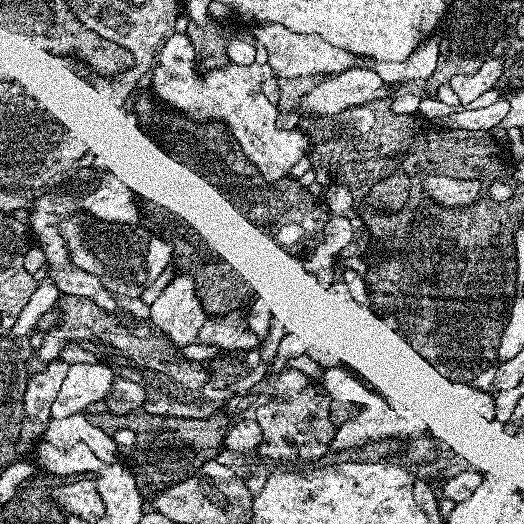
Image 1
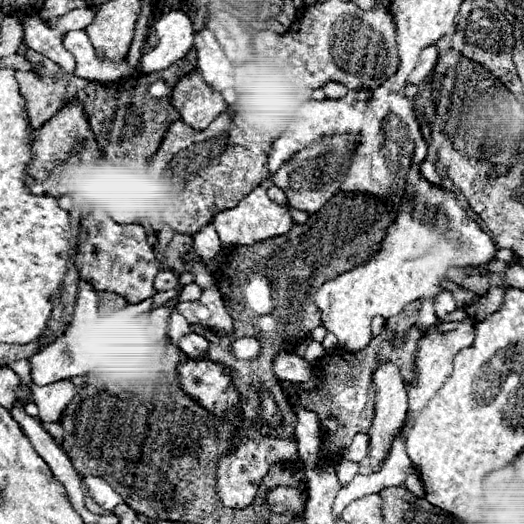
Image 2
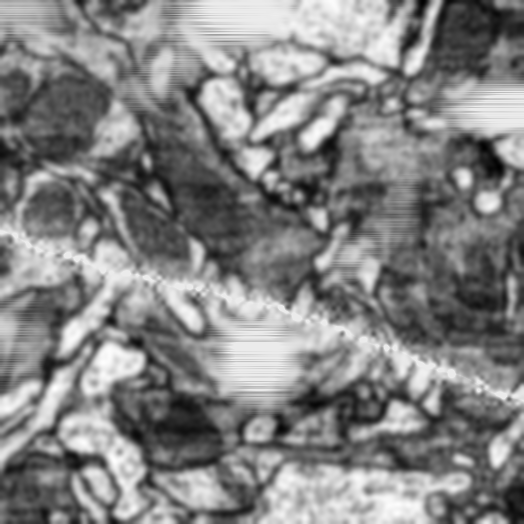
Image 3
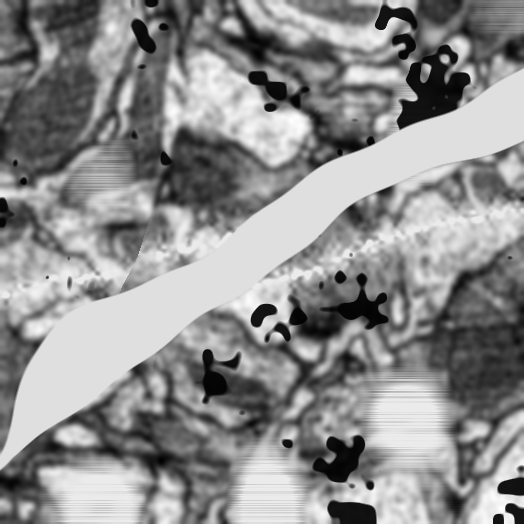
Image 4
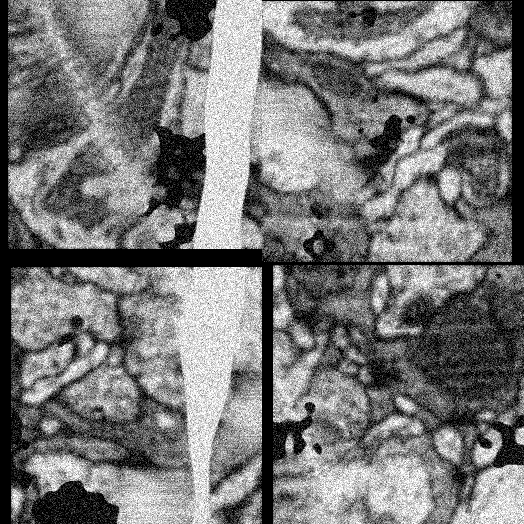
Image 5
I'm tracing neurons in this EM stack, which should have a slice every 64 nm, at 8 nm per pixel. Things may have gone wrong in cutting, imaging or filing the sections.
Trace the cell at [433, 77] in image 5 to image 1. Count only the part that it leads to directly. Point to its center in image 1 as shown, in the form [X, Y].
[357, 87]

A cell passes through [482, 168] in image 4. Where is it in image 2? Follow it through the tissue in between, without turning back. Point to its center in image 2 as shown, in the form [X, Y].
[280, 500]

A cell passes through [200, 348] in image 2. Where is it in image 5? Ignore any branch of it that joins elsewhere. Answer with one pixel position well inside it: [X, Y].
[380, 291]

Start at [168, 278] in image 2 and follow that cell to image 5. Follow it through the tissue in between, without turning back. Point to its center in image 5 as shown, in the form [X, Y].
[349, 368]

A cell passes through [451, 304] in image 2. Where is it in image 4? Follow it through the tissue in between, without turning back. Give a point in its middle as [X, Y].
[233, 27]

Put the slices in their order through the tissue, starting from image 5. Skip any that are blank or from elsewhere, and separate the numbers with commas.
5, 4, 2, 1, 3

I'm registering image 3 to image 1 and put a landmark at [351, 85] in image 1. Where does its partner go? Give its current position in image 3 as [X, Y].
[335, 92]

